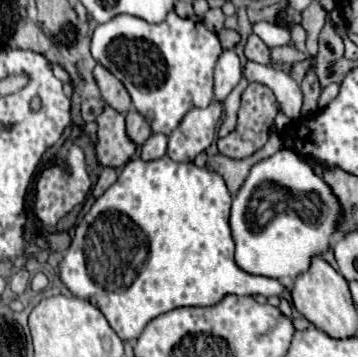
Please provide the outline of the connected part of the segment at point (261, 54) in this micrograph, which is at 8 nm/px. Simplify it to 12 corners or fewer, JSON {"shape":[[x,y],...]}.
{"shape":[[251,34],[245,44],[249,60],[269,64],[269,48]]}

